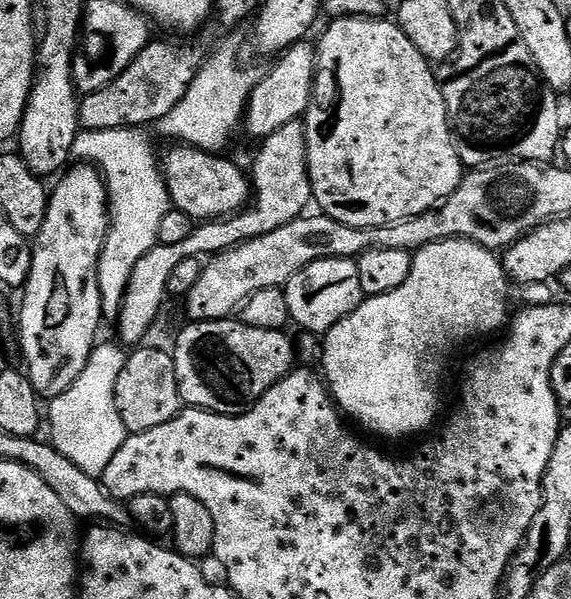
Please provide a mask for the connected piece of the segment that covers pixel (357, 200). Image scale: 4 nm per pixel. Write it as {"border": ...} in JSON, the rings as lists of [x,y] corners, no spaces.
{"border":[[[336,18],[331,27],[320,36],[315,46],[315,83],[311,89],[311,102],[302,119],[305,140],[307,141],[307,171],[311,181],[311,197],[314,205],[326,217],[337,220],[346,226],[362,230],[376,230],[379,226],[397,224],[401,220],[409,220],[421,216],[427,210],[434,210],[446,202],[449,196],[463,182],[465,167],[457,156],[455,139],[451,132],[451,123],[447,120],[447,109],[443,99],[443,88],[433,69],[432,63],[417,52],[413,40],[405,36],[405,32],[394,21],[383,22],[377,18]]]}

